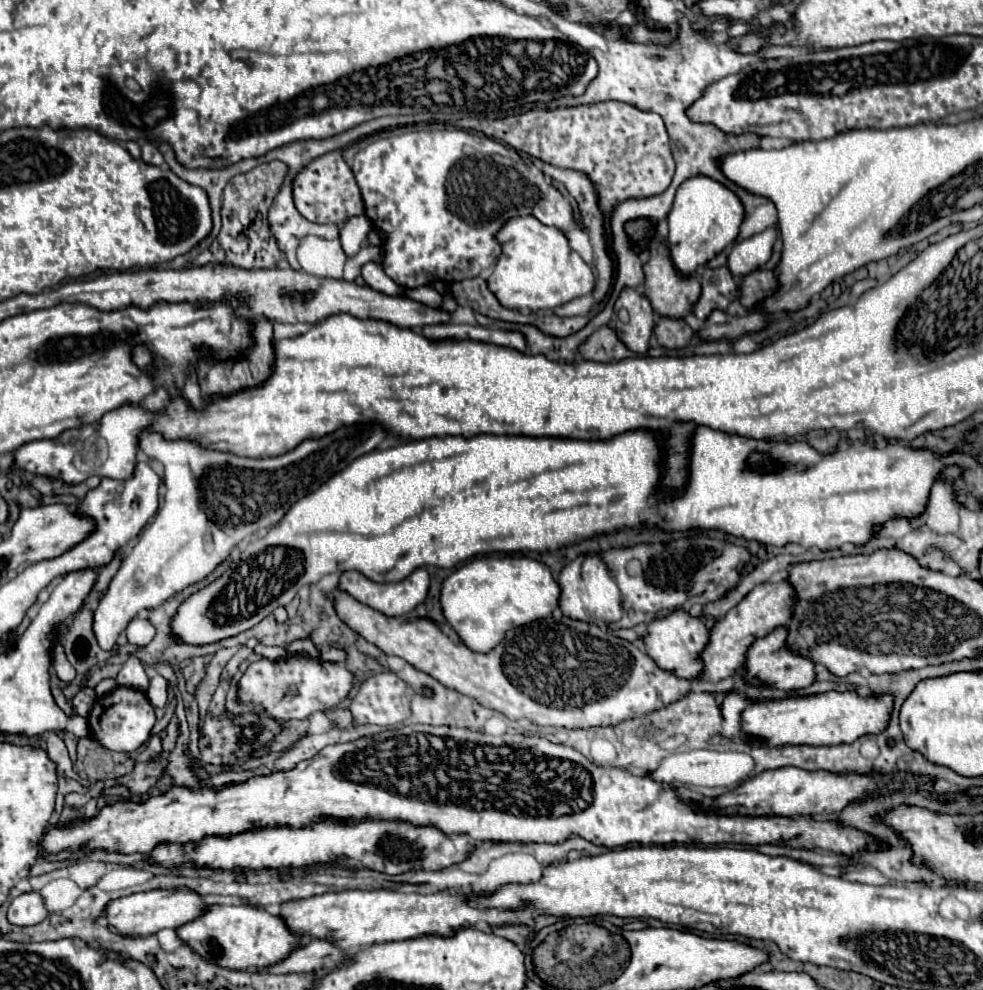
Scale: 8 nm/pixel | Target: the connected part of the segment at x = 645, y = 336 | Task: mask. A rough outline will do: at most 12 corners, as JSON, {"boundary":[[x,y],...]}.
{"boundary":[[623,289],[615,303],[617,337],[647,353],[655,313],[647,297]]}

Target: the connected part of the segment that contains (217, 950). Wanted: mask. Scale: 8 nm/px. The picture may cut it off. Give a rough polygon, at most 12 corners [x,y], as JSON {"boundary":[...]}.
{"boundary":[[211,905],[177,935],[207,961],[261,971],[303,937],[247,905]]}

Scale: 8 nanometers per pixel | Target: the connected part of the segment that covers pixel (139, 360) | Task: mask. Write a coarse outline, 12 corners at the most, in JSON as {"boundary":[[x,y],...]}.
{"boundary":[[147,347],[133,351],[133,361],[141,369],[151,367],[151,351]]}

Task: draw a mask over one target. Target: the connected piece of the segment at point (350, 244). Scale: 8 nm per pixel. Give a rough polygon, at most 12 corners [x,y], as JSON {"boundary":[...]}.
{"boundary":[[351,217],[341,231],[341,245],[349,257],[361,249],[373,223]]}

